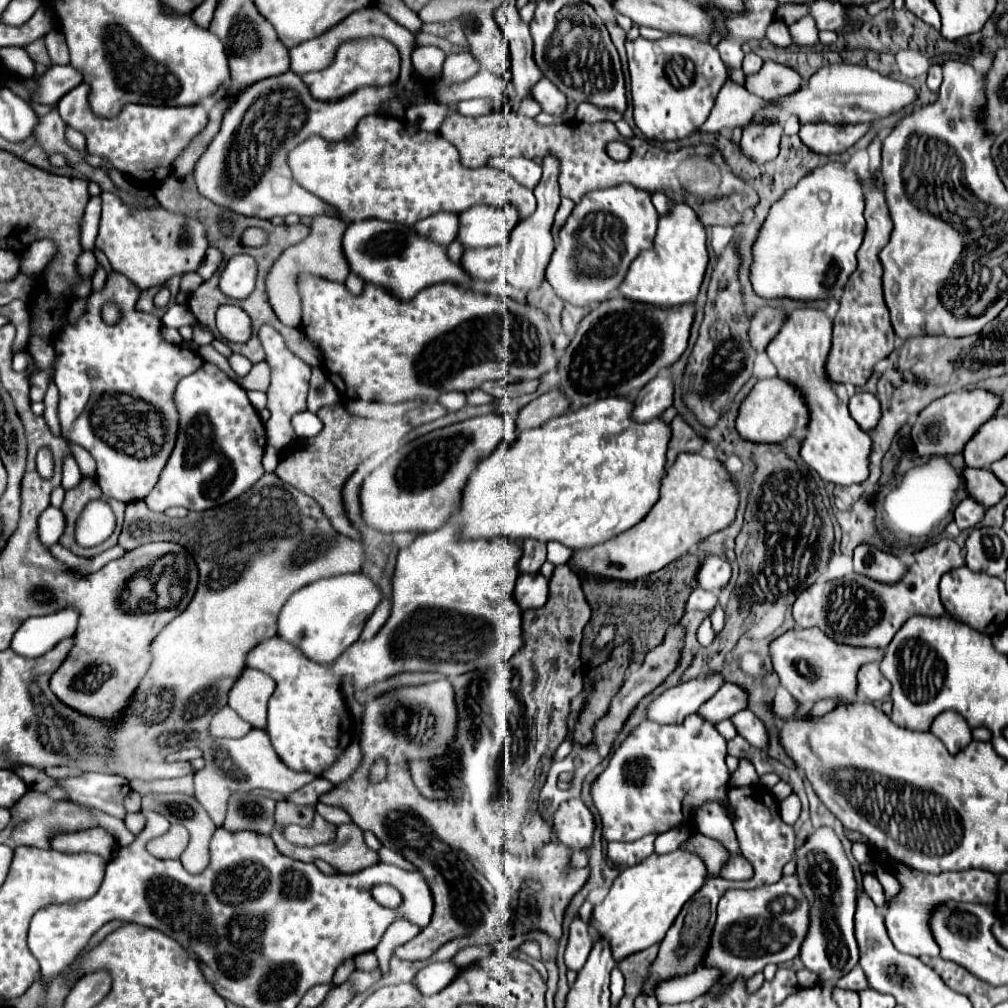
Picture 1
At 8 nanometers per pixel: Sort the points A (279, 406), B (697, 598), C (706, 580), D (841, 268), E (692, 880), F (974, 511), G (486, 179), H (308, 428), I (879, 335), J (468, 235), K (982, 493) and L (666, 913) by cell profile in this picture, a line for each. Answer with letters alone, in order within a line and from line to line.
A
B
C
D
E L
F
G
H
I
J
K

